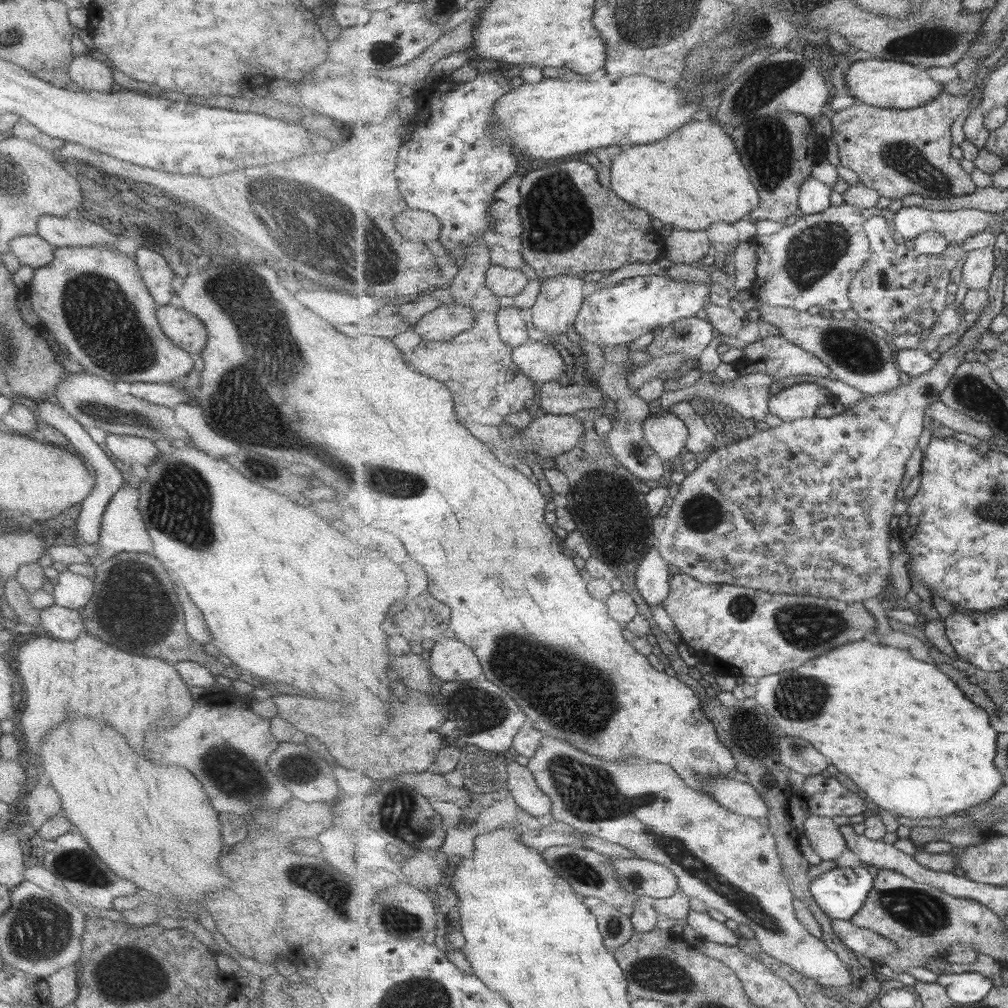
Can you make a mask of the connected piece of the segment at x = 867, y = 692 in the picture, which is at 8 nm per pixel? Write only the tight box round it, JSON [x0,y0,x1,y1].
[756,640,1004,818]

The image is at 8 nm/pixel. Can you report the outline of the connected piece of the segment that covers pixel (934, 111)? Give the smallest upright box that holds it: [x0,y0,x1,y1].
[829,88,979,200]

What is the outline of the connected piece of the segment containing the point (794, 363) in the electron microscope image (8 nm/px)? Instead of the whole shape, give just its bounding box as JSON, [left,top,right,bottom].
[736,335,832,382]

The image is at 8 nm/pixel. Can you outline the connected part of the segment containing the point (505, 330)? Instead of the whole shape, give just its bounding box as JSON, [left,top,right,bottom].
[498,304,530,349]

